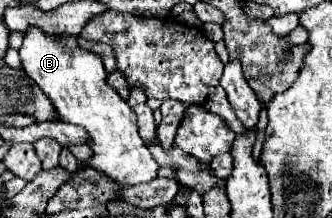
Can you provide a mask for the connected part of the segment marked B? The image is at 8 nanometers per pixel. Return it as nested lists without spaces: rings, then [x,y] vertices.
[[[32,28],[24,36],[20,60],[28,78],[32,78],[52,102],[56,120],[76,124],[86,130],[92,158],[82,164],[84,168],[94,168],[106,174],[118,182],[120,188],[156,178],[160,166],[152,158],[144,140],[138,136],[136,114],[128,102],[106,84],[106,70],[98,54],[82,50],[78,40],[72,36],[48,36],[40,28]]]

